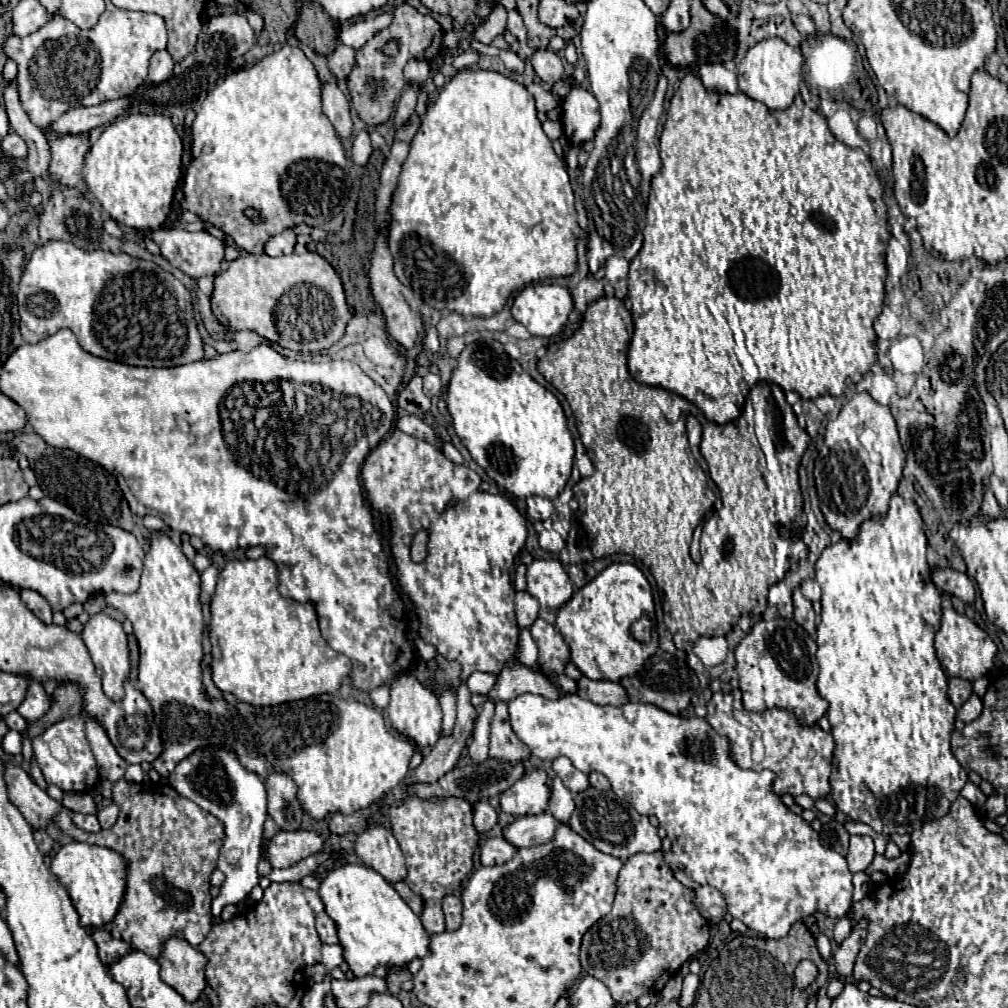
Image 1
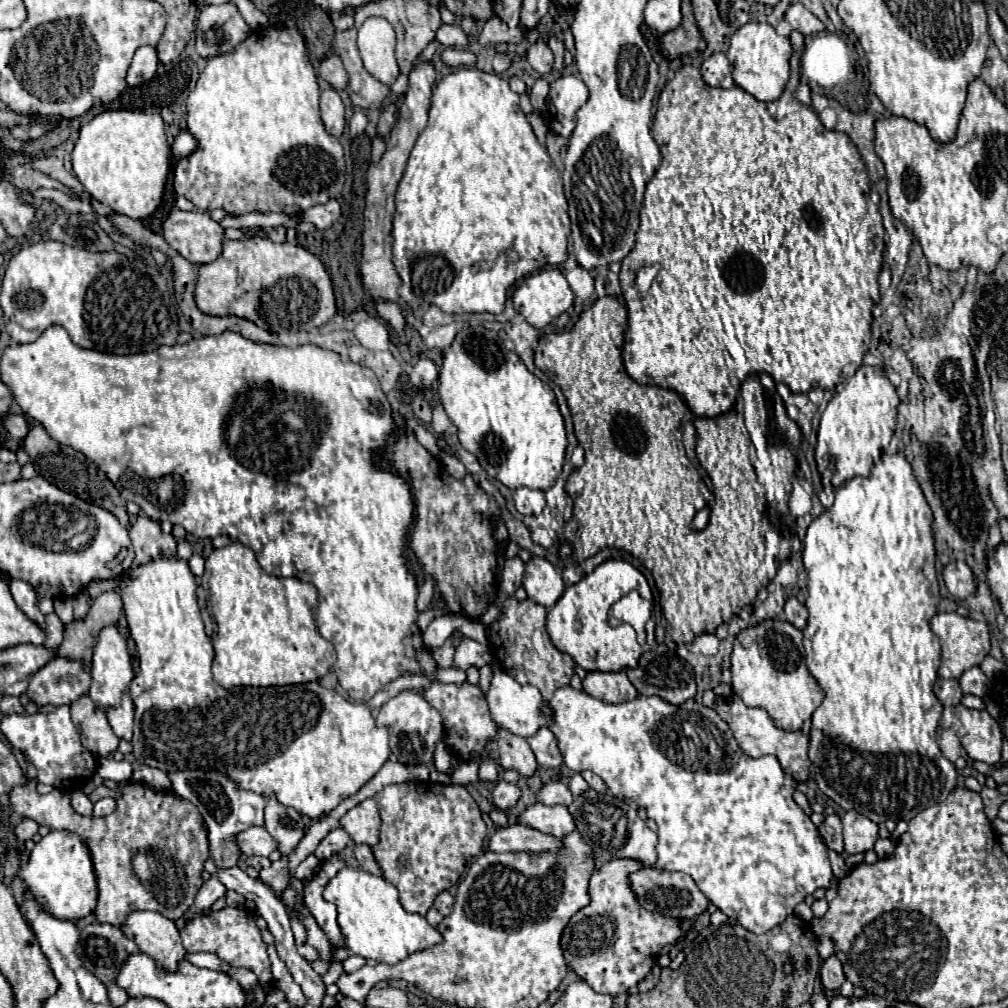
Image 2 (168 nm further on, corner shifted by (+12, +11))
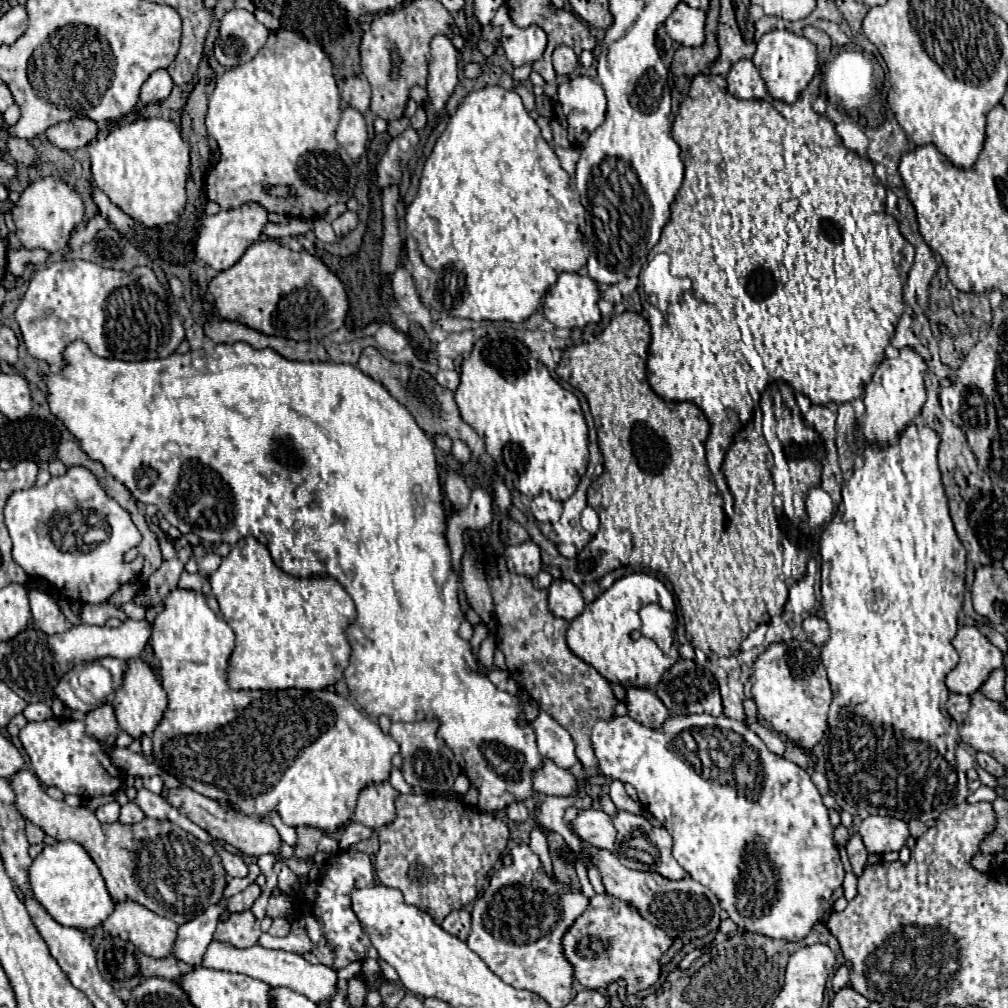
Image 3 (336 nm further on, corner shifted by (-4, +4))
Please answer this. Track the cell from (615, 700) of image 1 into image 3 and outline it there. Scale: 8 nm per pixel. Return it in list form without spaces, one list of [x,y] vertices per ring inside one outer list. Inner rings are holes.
[[[630,688],[628,694],[628,714],[648,728],[660,728],[664,720],[668,718],[668,708],[662,704],[662,700],[648,688]]]

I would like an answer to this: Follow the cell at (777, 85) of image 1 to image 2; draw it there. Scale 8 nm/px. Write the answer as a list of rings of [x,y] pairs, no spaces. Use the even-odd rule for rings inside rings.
[[[746,23],[744,27],[740,27],[732,35],[730,49],[726,53],[732,65],[734,83],[754,95],[758,101],[776,101],[782,95],[784,85],[790,77],[790,55],[790,39],[778,35],[768,23]]]

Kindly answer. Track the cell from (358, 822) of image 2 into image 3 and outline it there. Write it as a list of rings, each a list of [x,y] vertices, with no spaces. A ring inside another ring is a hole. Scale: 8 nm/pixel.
[[[390,782],[368,784],[360,790],[354,820],[366,824],[372,830],[380,830],[382,826],[390,824],[396,818],[394,800],[400,794],[390,786]]]

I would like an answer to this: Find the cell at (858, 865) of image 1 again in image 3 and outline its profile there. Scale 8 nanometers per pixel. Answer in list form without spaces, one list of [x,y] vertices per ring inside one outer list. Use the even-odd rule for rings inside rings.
[[[868,816],[860,824],[860,836],[870,854],[886,854],[906,846],[910,836],[908,822],[890,816]]]

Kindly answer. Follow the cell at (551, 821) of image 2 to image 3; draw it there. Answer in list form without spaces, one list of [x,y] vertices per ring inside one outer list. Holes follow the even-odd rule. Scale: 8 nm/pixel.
[[[600,808],[580,812],[578,818],[574,820],[574,834],[578,834],[580,838],[588,840],[598,848],[608,848],[608,850],[614,848],[616,840],[616,828],[610,816]]]

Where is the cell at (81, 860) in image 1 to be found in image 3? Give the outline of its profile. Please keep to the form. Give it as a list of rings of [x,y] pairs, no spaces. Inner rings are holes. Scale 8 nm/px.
[[[72,840],[44,846],[28,868],[28,880],[34,900],[38,900],[40,906],[62,926],[88,930],[102,924],[114,910],[114,900],[110,898],[94,860]]]

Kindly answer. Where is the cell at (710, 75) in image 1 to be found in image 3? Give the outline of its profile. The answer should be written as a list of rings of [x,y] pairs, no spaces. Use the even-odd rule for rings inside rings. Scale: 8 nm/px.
[[[752,60],[736,62],[726,80],[728,80],[728,92],[736,98],[742,98],[742,100],[768,98],[766,84],[764,84],[758,68],[752,64]]]

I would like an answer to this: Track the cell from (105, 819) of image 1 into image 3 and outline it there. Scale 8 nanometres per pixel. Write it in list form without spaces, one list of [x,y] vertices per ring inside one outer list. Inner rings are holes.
[[[128,802],[126,806],[122,806],[122,812],[120,812],[122,824],[134,824],[134,822],[140,822],[140,820],[144,820],[144,812],[140,810],[138,804]]]

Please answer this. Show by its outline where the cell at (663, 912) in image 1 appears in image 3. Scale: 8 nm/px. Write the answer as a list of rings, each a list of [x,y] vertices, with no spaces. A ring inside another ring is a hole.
[[[598,894],[590,898],[588,908],[574,920],[564,934],[562,952],[574,968],[574,978],[592,990],[602,990],[618,978],[626,978],[630,994],[650,988],[660,976],[660,958],[670,948],[668,938],[660,928],[644,920],[634,908],[618,898]]]

